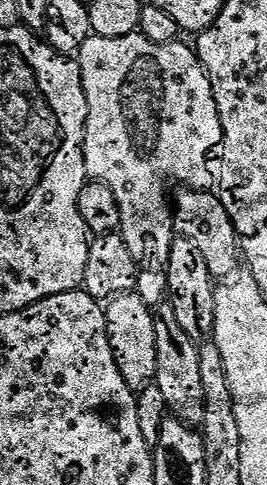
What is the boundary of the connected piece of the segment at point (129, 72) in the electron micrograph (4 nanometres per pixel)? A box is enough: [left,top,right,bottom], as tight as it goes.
[77,32,223,271]

